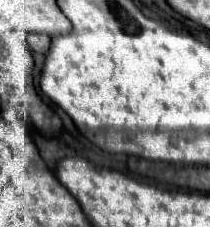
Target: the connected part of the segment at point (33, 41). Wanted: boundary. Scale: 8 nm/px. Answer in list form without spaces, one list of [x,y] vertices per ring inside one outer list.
[[[31,33],[27,37],[27,45],[37,51],[37,53],[45,53],[47,47],[49,47],[49,37],[47,35],[39,35],[39,33]]]

